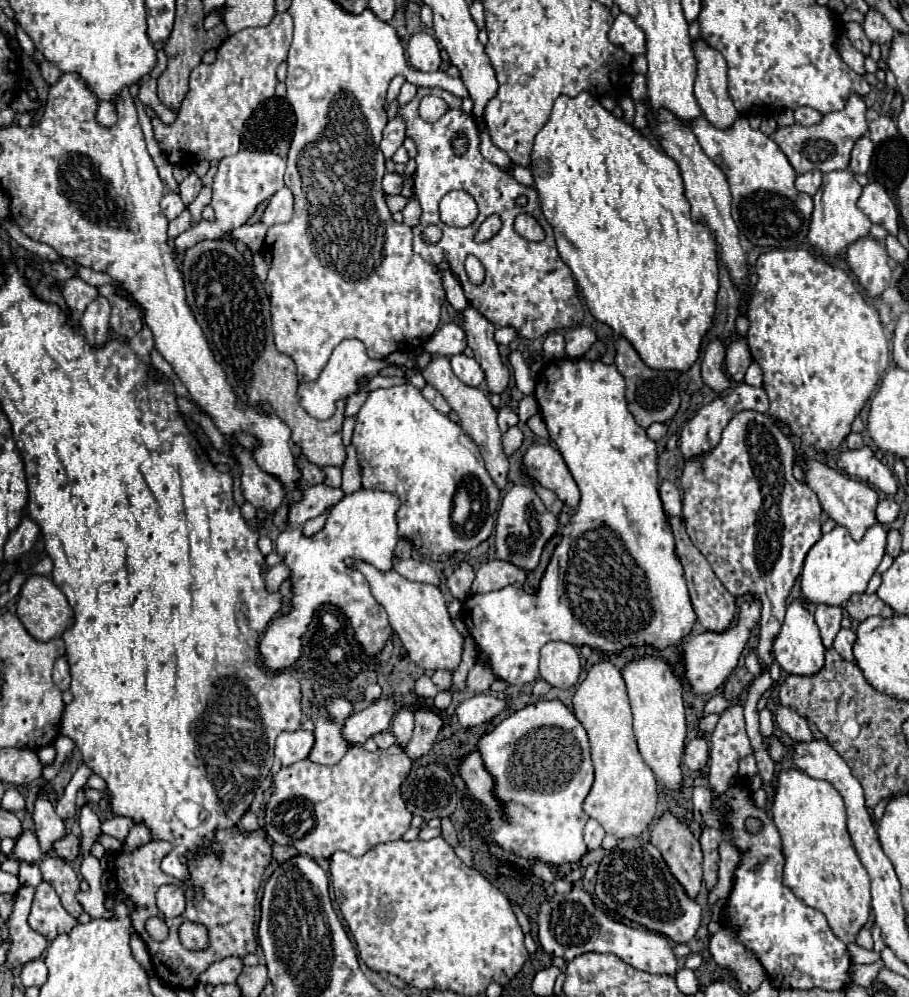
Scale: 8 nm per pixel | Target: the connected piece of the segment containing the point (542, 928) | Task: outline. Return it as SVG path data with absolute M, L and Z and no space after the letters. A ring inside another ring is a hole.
M573 886L573 890L565 896L555 894L551 896L539 912L539 942L551 956L561 956L563 960L573 960L575 956L581 956L585 952L611 952L631 964L637 970L645 970L649 974L667 974L675 976L677 972L677 956L673 954L673 948L669 946L667 938L649 932L647 928L631 928L623 922L613 920L607 916L601 908L597 908L591 902L591 896L579 888Z

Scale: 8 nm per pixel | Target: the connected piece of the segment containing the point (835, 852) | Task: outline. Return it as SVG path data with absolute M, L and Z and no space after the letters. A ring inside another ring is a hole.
M787 770L777 778L771 814L783 838L785 886L789 886L803 904L823 912L837 938L845 944L853 944L859 930L869 920L871 892L869 874L863 868L845 826L847 816L841 794L825 780L809 778L801 770Z

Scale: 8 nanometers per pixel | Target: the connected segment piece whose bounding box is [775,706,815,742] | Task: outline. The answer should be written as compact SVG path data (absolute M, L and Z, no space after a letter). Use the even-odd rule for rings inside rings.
M779 706L775 712L775 718L777 718L779 728L783 732L787 732L795 742L809 742L815 738L809 728L809 722L803 716L799 716L797 712L793 712L791 708Z

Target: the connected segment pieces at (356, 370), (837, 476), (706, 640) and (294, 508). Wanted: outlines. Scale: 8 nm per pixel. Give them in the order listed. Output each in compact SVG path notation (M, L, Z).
M347 338L343 340L335 350L333 350L325 370L321 372L321 376L313 382L301 382L297 388L297 398L301 402L301 406L305 408L307 414L311 414L313 418L325 420L329 416L333 416L335 412L335 402L341 398L347 398L351 394L355 394L359 390L359 384L367 378L373 378L381 368L389 366L387 360L371 360L365 352L365 346L361 340L357 338Z
M795 454L795 460L801 464L803 468L803 478L805 478L805 484L817 494L819 498L819 504L823 508L823 512L829 514L829 518L833 518L839 526L847 528L851 538L853 540L861 540L863 534L877 524L877 518L875 518L875 508L879 504L879 492L861 482L861 480L855 480L855 478L849 478L845 472L841 470L835 470L835 468L829 468L827 464L819 462L819 460L809 460L805 454Z
M745 602L737 614L739 622L733 622L733 626L721 634L717 632L703 632L703 634L695 634L691 636L691 640L683 642L683 646L679 648L681 654L681 662L685 666L685 676L691 684L691 690L695 694L709 694L715 692L719 686L723 686L725 678L731 674L731 670L737 666L741 652L749 640L751 628L759 624L759 602Z
M325 484L303 486L301 500L289 504L287 528L297 528L297 526L305 524L309 518L323 514L327 508L337 504L337 500L341 500L341 498L343 498L343 492L339 488L329 488Z

